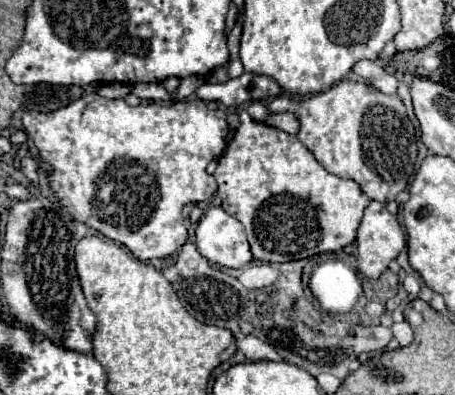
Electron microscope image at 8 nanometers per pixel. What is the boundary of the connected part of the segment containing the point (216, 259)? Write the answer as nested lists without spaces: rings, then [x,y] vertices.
[[[209,207],[197,223],[197,251],[213,265],[243,269],[251,263],[253,253],[243,225],[223,207]]]

